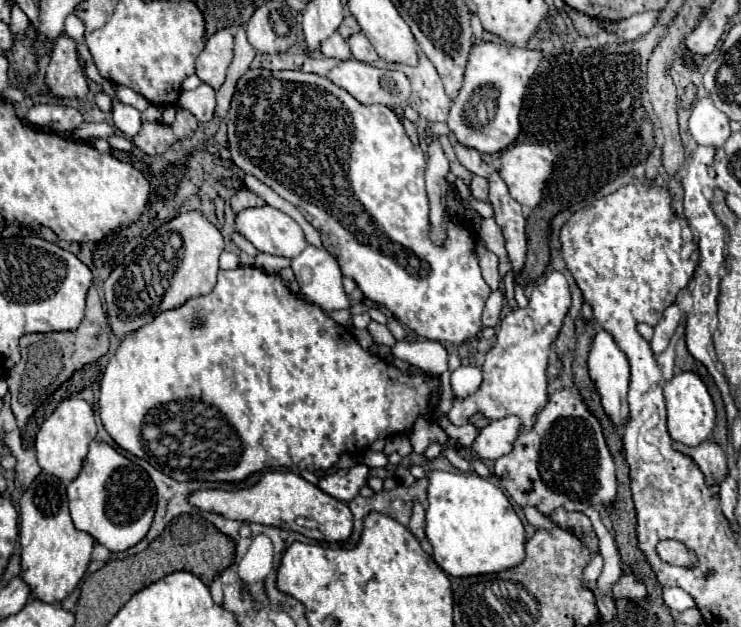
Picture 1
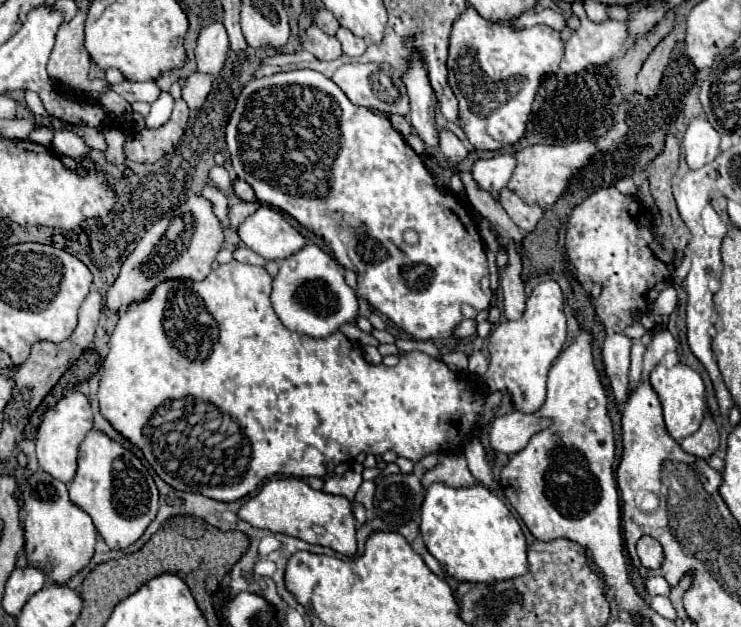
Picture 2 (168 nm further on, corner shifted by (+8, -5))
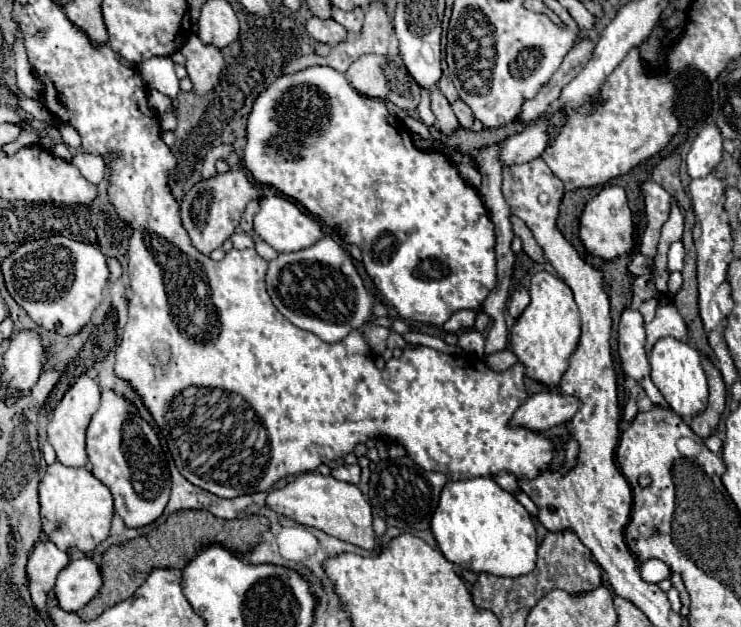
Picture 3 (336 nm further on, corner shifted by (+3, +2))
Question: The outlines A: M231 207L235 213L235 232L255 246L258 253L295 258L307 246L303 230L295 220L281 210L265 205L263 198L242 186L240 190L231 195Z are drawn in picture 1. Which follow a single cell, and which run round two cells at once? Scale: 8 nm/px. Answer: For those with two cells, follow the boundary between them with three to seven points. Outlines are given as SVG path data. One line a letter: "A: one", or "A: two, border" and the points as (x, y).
A: two, border (264, 205), (245, 207), (235, 215)

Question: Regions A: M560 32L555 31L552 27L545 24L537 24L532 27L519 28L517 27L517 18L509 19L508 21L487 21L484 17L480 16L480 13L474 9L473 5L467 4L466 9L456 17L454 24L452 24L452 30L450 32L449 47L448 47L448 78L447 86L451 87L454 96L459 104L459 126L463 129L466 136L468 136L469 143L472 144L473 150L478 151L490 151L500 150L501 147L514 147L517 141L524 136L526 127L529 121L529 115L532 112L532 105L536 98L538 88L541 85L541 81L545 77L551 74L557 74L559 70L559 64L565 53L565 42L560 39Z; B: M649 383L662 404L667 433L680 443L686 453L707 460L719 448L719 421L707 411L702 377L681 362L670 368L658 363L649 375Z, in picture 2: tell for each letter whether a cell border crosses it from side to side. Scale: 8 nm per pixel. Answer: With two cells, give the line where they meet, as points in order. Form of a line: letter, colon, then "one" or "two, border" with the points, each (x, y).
A: one
B: two, border (707, 411), (699, 426), (678, 441)

